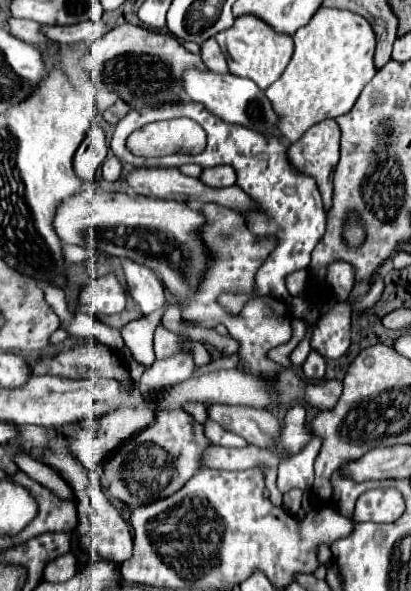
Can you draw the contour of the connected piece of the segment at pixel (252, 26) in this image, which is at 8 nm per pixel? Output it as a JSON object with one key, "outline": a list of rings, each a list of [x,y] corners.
{"outline":[[[250,16],[236,18],[232,28],[216,34],[216,42],[220,44],[222,52],[226,54],[230,74],[254,80],[260,90],[266,90],[270,84],[274,84],[274,80],[278,76],[282,76],[284,68],[288,66],[288,62],[292,58],[292,50],[294,50],[292,36],[274,34],[274,30],[270,30],[270,26],[266,26],[266,22],[262,22],[258,18],[250,18]]]}

